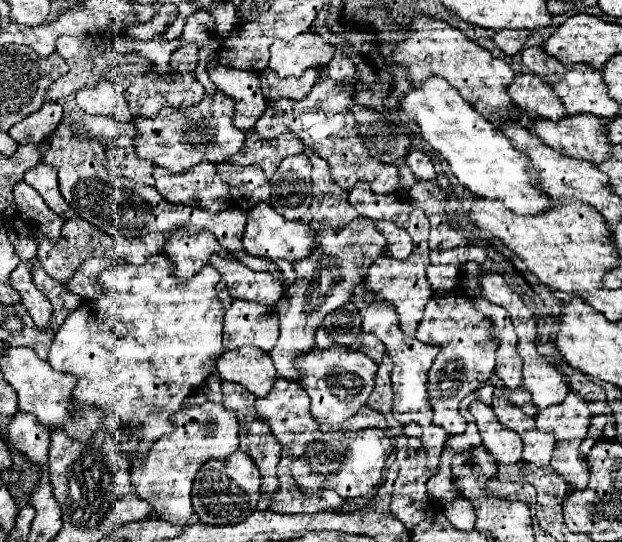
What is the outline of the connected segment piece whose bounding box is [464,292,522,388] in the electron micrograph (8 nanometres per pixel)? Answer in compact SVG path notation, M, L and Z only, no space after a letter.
M464 292L468 298L476 300L476 308L480 312L488 312L496 320L496 334L500 336L500 346L496 350L496 376L504 382L506 388L520 388L522 386L522 358L516 352L516 330L510 322L508 312L504 308L488 304L488 300L480 300L480 296L472 296L472 292Z

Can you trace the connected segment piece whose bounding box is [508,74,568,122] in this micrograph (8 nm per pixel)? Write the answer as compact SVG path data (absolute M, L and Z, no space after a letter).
M532 74L514 76L512 86L508 88L508 94L520 108L538 112L542 118L556 122L568 116L556 92L548 84L544 84L538 76L532 76Z

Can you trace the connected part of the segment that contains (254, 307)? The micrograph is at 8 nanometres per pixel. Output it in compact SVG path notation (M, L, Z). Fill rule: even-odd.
M224 282L218 284L218 294L226 308L224 346L236 348L250 344L268 354L278 338L278 314L274 306L236 300L228 294Z

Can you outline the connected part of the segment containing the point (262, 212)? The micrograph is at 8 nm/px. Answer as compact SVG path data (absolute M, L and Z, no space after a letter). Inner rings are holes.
M258 204L252 210L248 210L248 224L242 236L242 246L250 256L260 256L260 258L286 258L290 262L296 262L300 258L308 258L312 252L314 244L314 234L308 228L306 222L290 222L276 214L274 208L268 204Z

